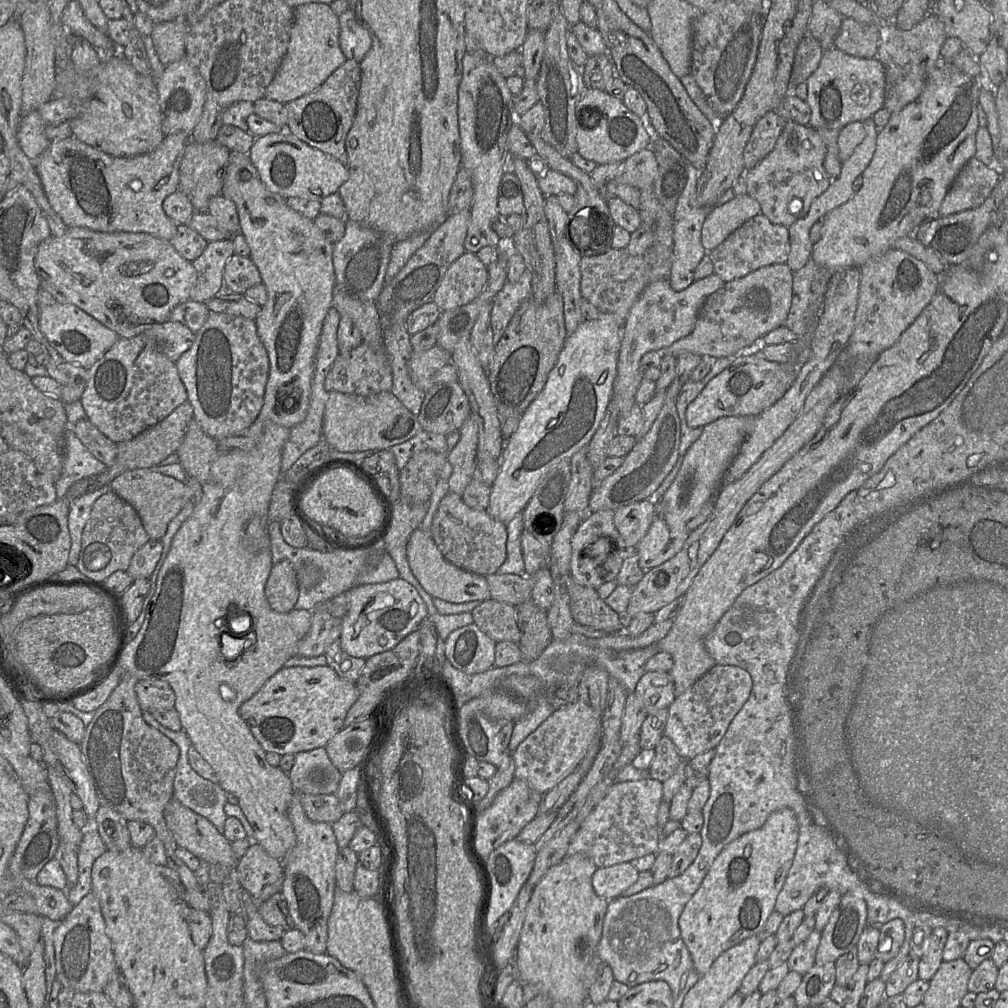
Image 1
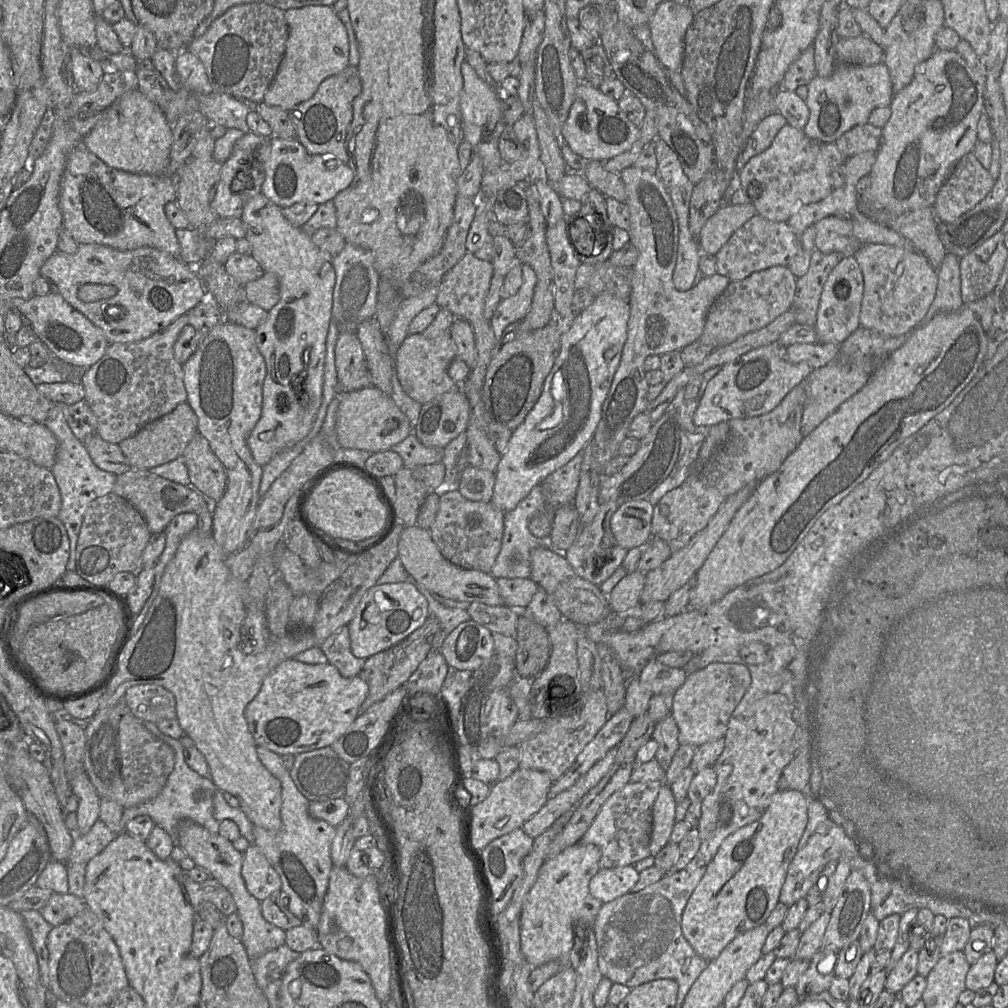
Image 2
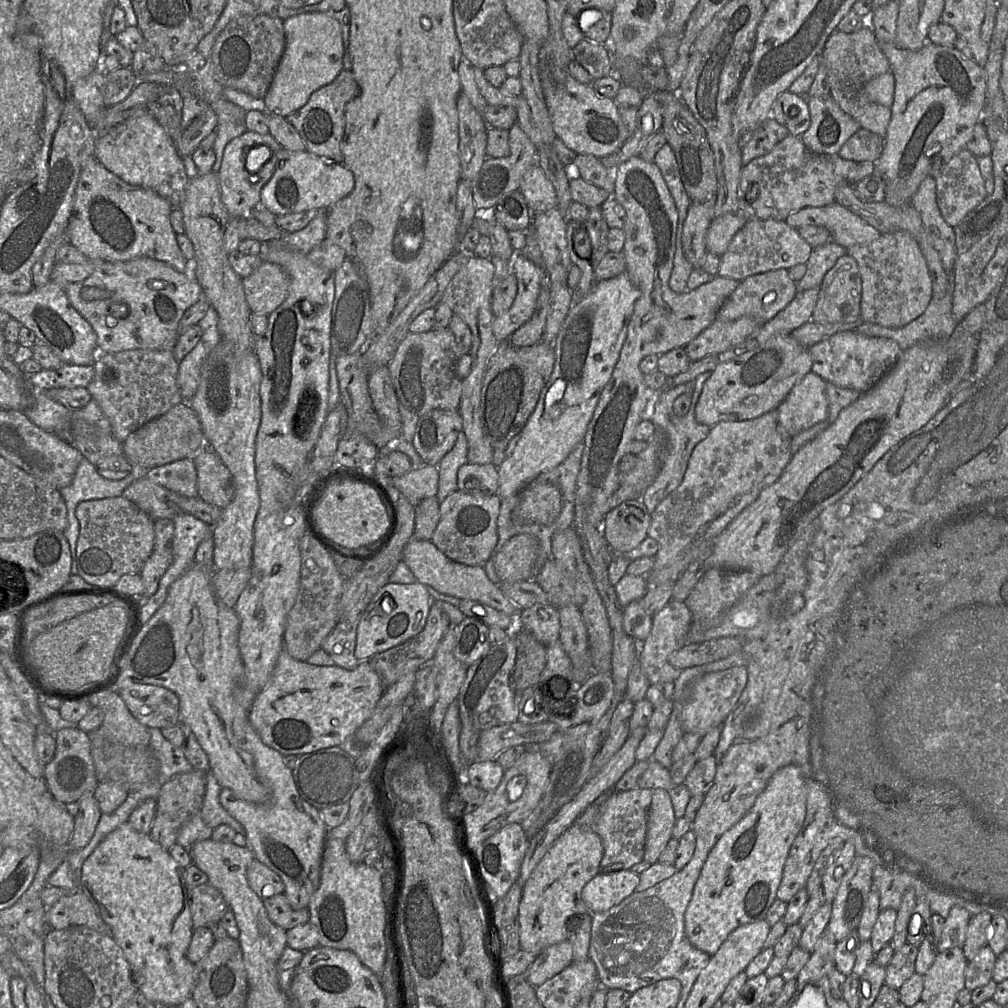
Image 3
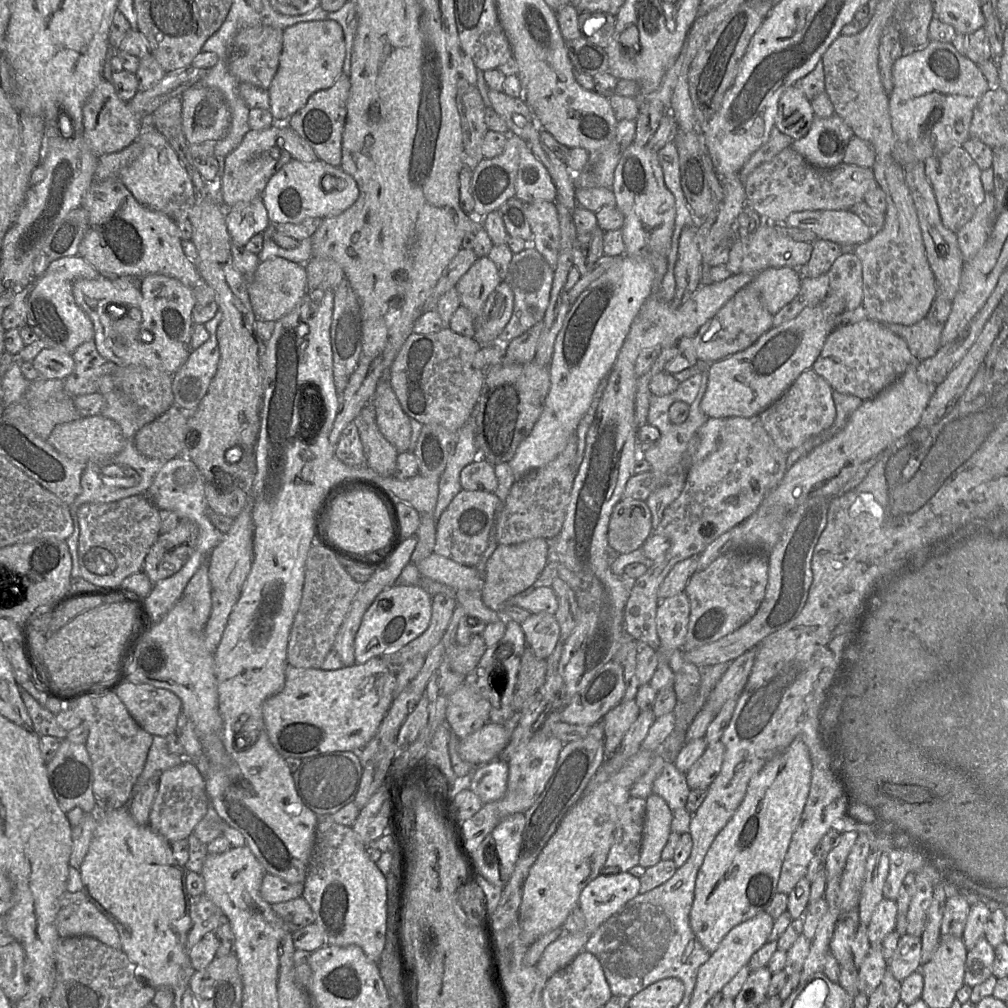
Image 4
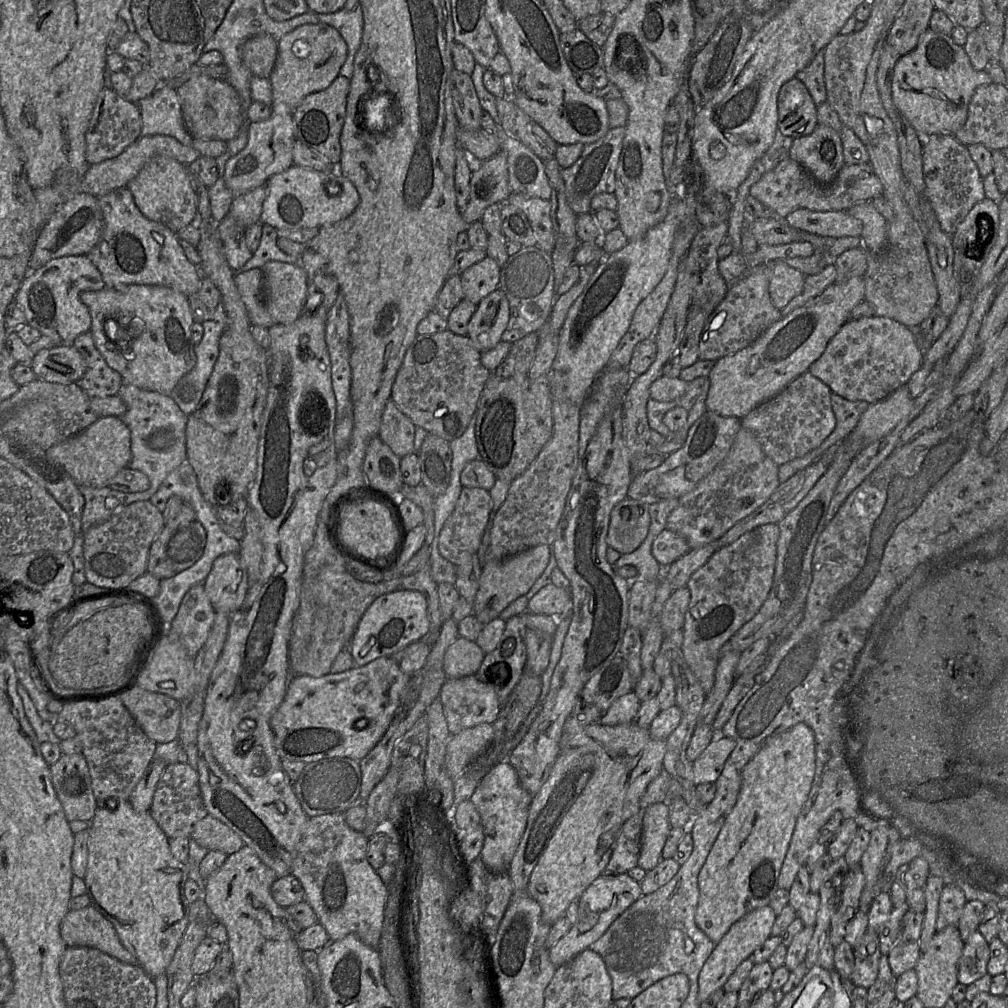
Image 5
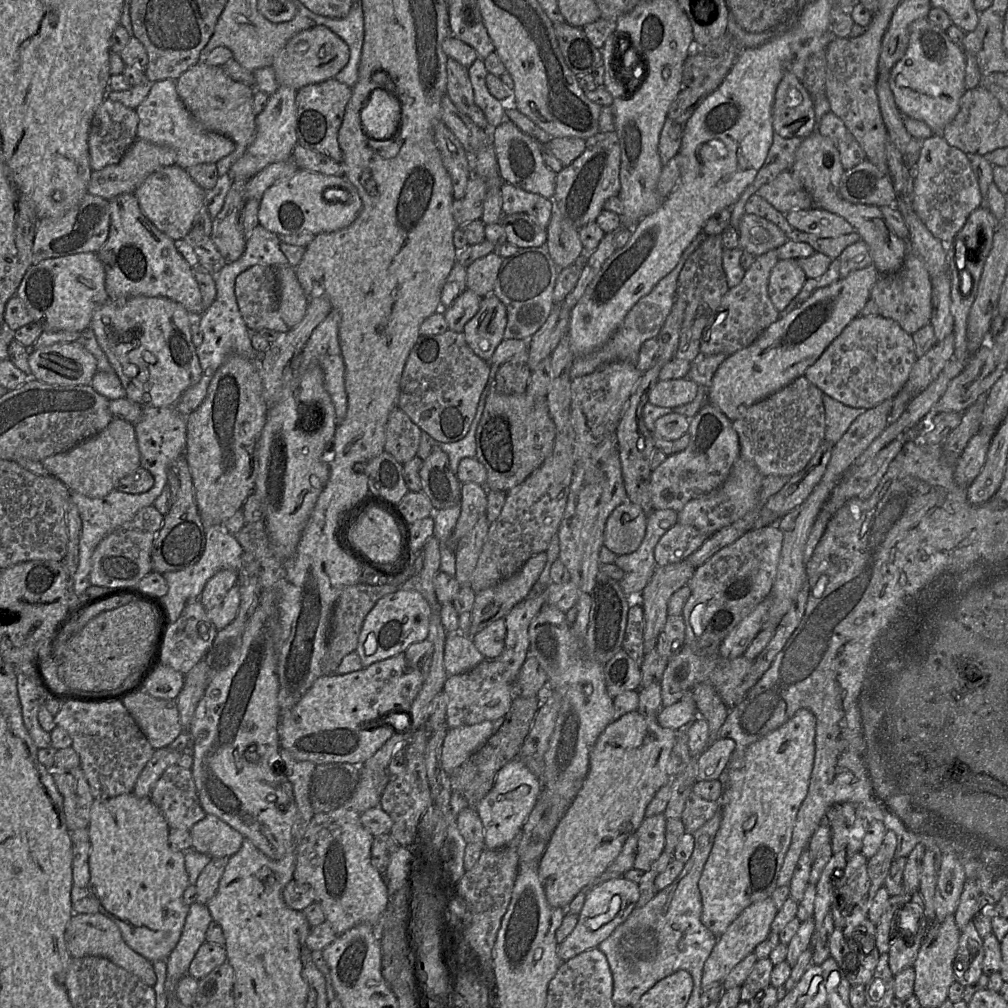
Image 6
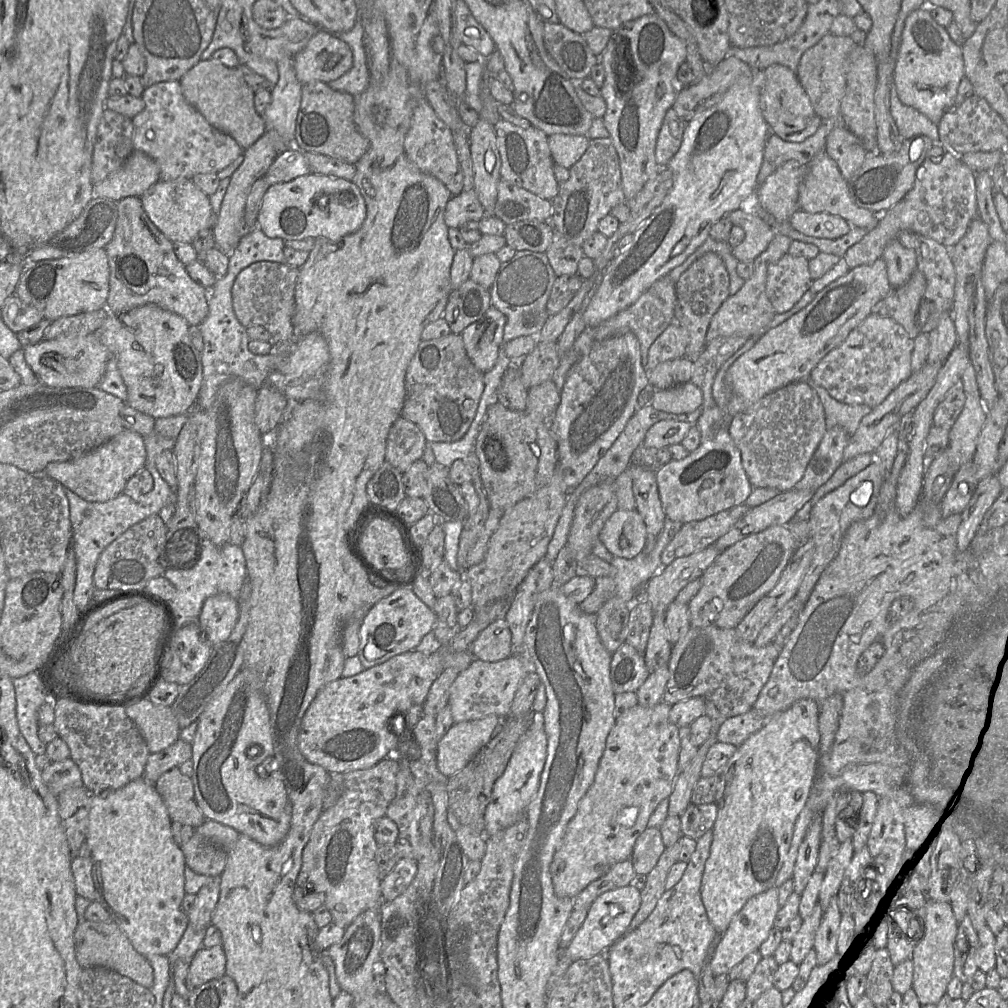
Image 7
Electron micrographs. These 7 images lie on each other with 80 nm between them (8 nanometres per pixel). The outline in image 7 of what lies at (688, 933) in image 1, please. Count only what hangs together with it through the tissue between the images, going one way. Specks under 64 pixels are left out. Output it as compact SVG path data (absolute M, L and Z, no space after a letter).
M801 699L765 720L763 727L738 746L720 774L716 801L718 814L713 830L710 855L705 863L701 898L708 919L723 934L732 918L753 896L775 886L790 848L797 817L814 783L819 760L819 703Z

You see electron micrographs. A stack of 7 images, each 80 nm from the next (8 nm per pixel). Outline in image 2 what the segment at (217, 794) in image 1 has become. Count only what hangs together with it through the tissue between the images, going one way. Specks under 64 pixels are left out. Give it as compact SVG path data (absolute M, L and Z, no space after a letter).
M153 722L143 723L148 731L174 750L174 768L167 779L166 785L155 798L135 806L124 808L121 826L126 826L136 816L148 815L156 825L162 827L172 837L175 844L177 843L179 824L183 820L192 820L211 833L218 833L220 822L213 816L213 800L215 793L218 791L216 785L210 778L202 777L188 766L184 758L180 740L163 734Z

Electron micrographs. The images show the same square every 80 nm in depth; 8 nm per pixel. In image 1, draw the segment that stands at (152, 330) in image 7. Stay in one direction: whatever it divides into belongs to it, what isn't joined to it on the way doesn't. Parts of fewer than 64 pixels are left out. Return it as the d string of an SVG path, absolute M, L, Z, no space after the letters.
M68 227L66 233L61 237L50 236L40 243L34 259L36 273L40 279L40 288L48 291L56 302L72 304L79 307L88 315L99 321L108 329L114 331L119 339L136 337L157 324L169 320L171 311L175 306L189 300L189 294L197 280L197 272L192 263L183 258L171 242L157 238L143 232L98 232L84 227Z

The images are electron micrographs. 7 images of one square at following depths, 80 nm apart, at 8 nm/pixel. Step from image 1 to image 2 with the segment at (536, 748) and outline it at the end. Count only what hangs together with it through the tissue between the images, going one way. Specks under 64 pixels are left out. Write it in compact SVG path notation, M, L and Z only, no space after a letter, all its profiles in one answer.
M603 689L582 691L582 699L579 699L579 702L581 702L579 713L572 716L544 719L544 730L518 746L520 768L545 772L553 782L561 778L571 768L578 755L594 739L610 717Z

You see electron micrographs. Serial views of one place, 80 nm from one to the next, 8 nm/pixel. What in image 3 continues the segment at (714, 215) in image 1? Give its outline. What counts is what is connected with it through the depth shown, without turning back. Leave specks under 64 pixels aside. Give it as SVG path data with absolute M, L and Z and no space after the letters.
M731 212L714 218L707 230L707 252L721 256L726 252L735 234L746 224L747 220Z

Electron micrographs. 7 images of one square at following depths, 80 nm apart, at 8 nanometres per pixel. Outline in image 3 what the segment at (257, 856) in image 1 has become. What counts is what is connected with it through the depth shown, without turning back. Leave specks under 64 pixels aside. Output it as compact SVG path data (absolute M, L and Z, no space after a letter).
M255 858L249 864L246 876L250 888L261 900L284 893L285 886L282 879Z

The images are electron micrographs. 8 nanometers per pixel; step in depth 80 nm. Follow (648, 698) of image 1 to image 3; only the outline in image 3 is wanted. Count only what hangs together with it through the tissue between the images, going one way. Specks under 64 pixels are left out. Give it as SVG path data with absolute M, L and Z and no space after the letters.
M672 599L666 606L653 615L653 627L649 637L641 643L639 660L650 684L674 682L682 669L673 667L669 662L670 655L688 642L688 632L691 626L691 611L685 601Z

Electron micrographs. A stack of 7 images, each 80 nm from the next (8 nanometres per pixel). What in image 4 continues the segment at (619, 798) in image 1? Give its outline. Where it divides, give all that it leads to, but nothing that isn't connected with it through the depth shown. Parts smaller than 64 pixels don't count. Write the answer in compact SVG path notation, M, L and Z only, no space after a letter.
M630 797L619 810L619 817L601 874L627 872L639 863L646 799Z

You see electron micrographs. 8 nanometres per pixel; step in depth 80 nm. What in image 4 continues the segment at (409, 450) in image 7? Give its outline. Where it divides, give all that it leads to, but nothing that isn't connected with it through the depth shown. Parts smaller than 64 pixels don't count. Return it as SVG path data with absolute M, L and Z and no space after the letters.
M387 377L379 380L372 397L376 422L383 436L398 452L409 451L410 417L401 408L397 396Z

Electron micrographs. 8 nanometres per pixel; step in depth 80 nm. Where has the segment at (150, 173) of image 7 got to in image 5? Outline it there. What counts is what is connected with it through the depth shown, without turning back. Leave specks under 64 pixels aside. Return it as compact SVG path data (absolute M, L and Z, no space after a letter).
M143 135L117 157L89 166L82 181L82 191L100 197L115 189L126 187L128 183L138 175L142 168L152 158L158 155L174 158L186 167L200 157L200 153L197 150L181 144L173 137L164 135Z

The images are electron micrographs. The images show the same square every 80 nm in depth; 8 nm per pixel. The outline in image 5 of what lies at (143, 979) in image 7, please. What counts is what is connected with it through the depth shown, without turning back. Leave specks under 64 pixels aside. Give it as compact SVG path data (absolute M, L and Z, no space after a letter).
M92 905L69 910L61 921L60 934L67 947L93 947L124 963L138 965L121 943L114 925Z

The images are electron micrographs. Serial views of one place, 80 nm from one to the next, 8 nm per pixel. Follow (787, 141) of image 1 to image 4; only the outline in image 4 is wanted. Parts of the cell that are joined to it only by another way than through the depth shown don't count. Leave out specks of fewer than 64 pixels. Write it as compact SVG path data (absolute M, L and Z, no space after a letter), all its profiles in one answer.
M790 146L755 168L744 183L744 191L748 207L764 221L784 223L793 212L849 210L864 201L866 192L877 185L872 168L843 162L832 168L820 168L808 163Z

